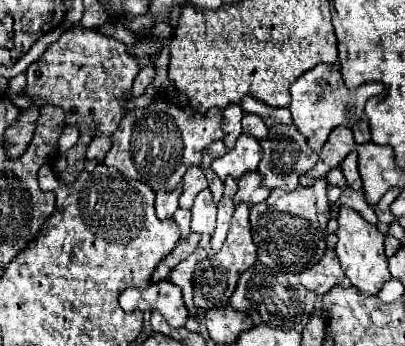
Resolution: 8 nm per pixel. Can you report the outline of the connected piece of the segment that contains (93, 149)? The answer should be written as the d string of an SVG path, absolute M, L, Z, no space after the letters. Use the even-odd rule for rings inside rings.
M94 138L90 144L88 144L88 150L86 150L86 158L88 160L100 160L102 162L102 158L108 154L106 150L110 148L110 140L108 138L104 138L106 142L100 142L100 138ZM102 150L102 152L100 152Z

